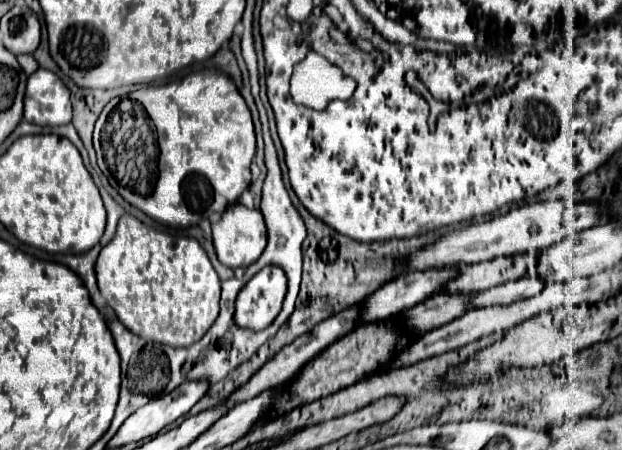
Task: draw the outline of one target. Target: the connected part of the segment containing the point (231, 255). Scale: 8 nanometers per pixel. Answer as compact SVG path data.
M232 204L228 210L222 214L222 218L212 226L212 236L214 236L214 246L218 260L228 266L228 268L248 268L252 262L260 258L260 254L266 248L266 226L260 210L250 210L242 204Z

